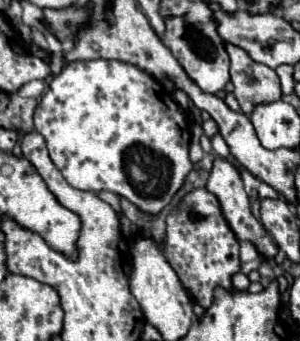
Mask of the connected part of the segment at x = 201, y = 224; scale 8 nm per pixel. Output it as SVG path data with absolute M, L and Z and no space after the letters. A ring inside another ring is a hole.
M194 189L186 193L166 219L164 253L172 269L178 273L182 285L192 293L194 301L208 309L214 303L214 289L222 287L234 291L232 277L240 271L238 257L240 243L232 229L226 229L218 199L208 189Z

